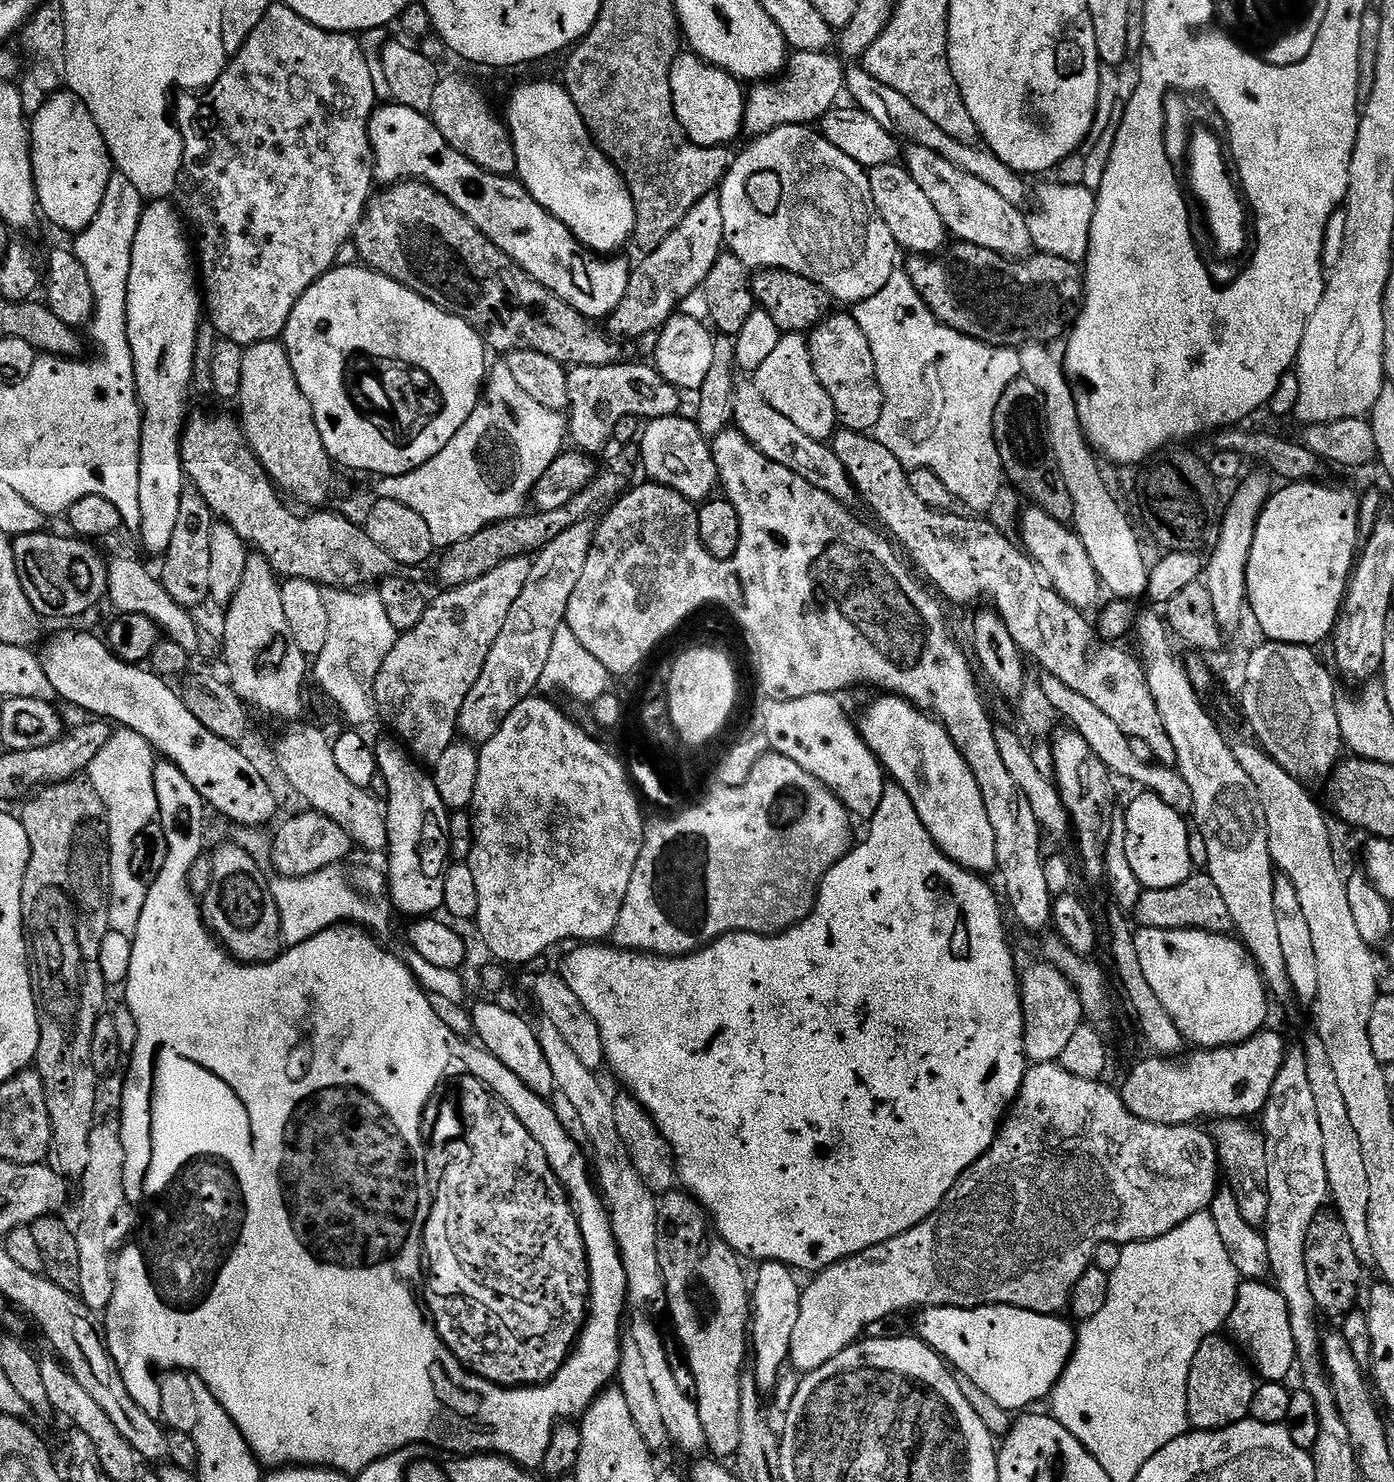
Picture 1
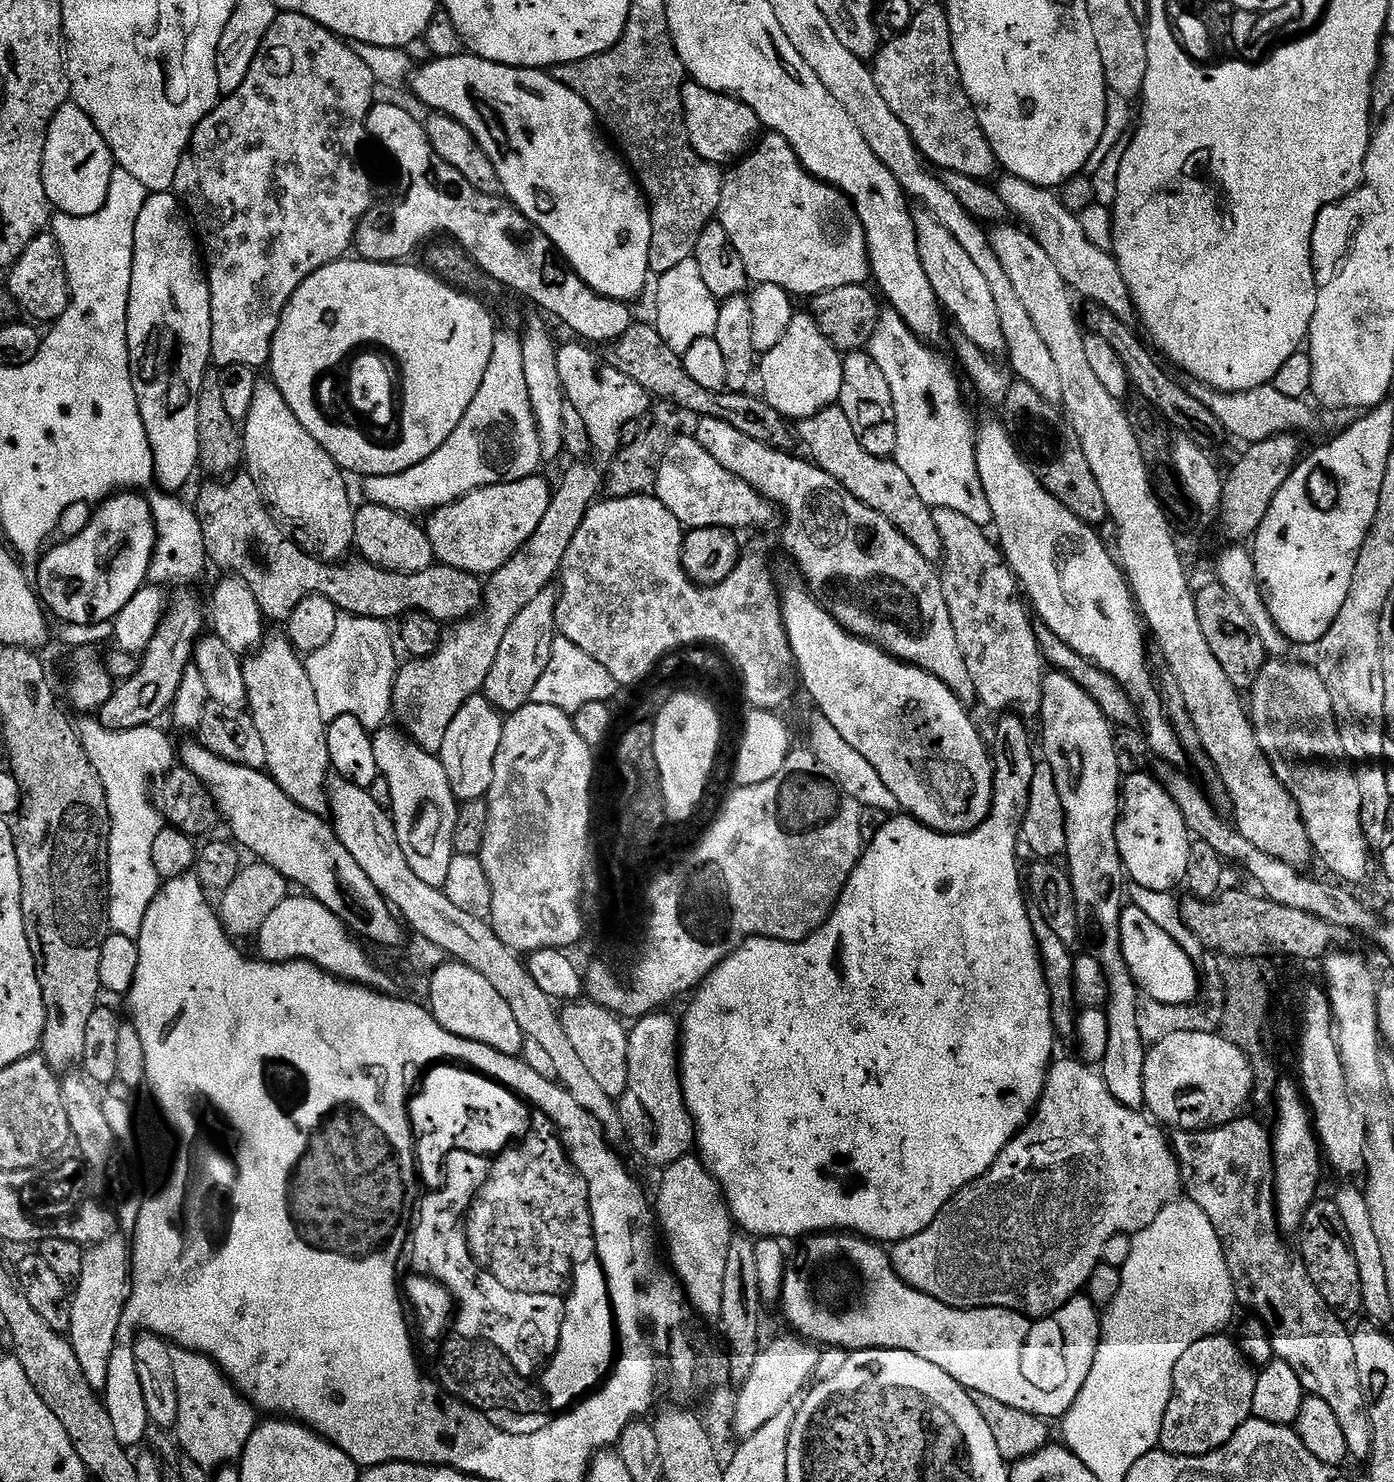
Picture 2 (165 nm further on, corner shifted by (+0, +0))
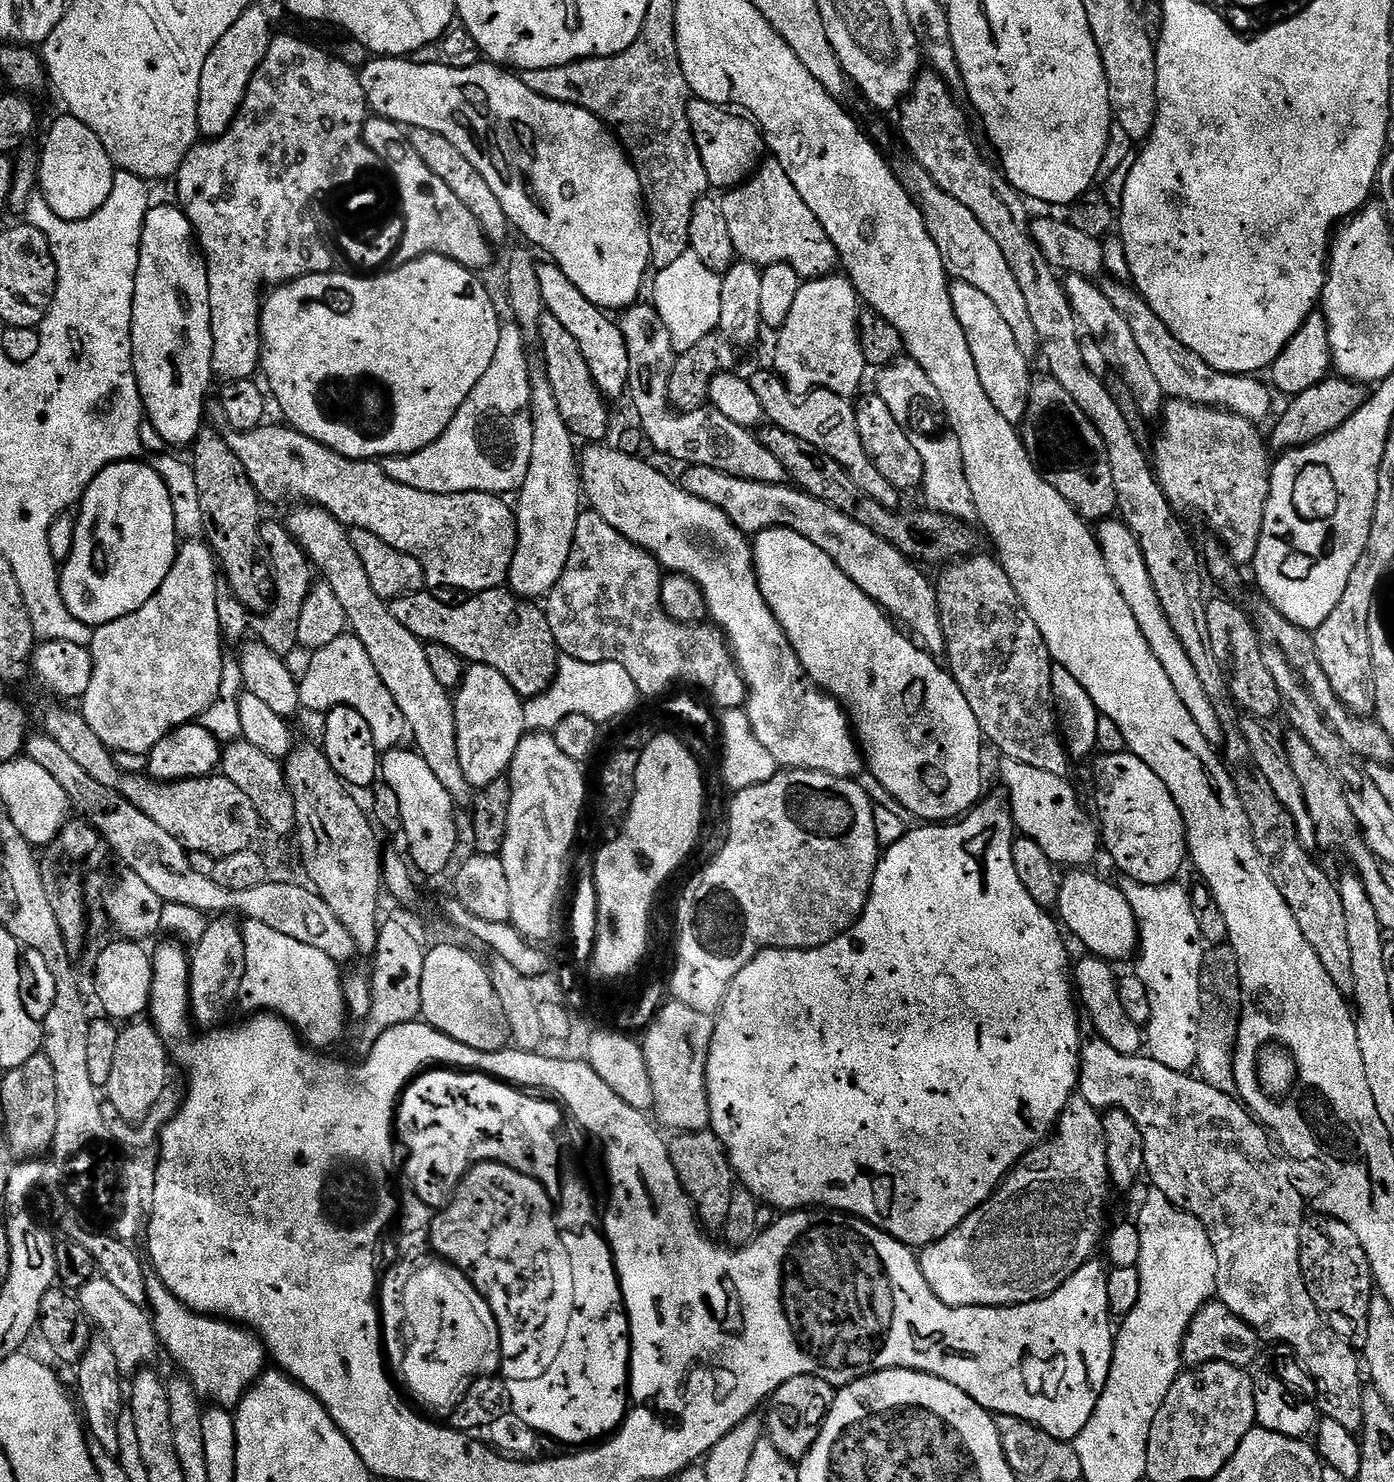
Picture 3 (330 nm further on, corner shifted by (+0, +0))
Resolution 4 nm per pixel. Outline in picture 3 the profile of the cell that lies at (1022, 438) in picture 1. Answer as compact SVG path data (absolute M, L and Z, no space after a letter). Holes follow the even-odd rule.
M1047 374L1032 381L1026 414L1018 431L1032 465L1040 477L1079 514L1085 522L1107 520L1117 511L1114 474L1110 474L1110 458L1102 434L1082 414L1082 406L1066 394L1066 389Z

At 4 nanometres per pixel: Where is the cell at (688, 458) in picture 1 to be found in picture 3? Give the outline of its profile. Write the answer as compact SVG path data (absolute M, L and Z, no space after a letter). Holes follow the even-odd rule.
M693 464L687 471L682 487L694 494L694 498L702 498L702 502L718 506L718 510L722 510L726 518L730 518L730 522L746 534L755 534L767 528L789 528L802 534L802 538L814 542L818 550L830 554L838 570L842 570L842 574L846 574L846 578L857 584L875 604L879 604L893 621L899 622L913 637L919 638L929 653L944 652L935 583L931 579L928 581L916 569L919 567L897 548L890 546L890 542L878 538L874 530L866 530L862 522L854 522L854 518L842 510L834 510L834 506L787 483L763 484L744 480L701 464Z

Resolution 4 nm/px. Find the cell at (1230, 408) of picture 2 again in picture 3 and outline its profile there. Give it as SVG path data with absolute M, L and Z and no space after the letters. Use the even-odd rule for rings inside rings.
M1112 278L1105 281L1102 287L1106 298L1110 298L1114 310L1118 310L1122 318L1126 318L1134 339L1138 341L1138 347L1150 365L1150 371L1158 378L1158 386L1162 386L1165 397L1211 408L1224 408L1253 422L1261 422L1260 420L1266 419L1271 414L1274 392L1265 381L1264 385L1260 378L1252 374L1214 370L1214 366L1202 362L1202 358L1194 354L1194 350L1182 346L1182 342L1178 342L1174 334L1170 334L1166 322L1162 322L1158 314L1154 314L1154 310L1141 298L1135 287Z

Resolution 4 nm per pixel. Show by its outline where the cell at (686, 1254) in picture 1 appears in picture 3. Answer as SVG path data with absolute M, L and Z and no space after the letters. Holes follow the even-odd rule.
M705 1130L677 1132L667 1137L666 1143L670 1162L674 1162L674 1170L682 1182L684 1193L692 1200L700 1223L709 1233L719 1233L729 1217L731 1192L738 1185L723 1142L710 1130Z

